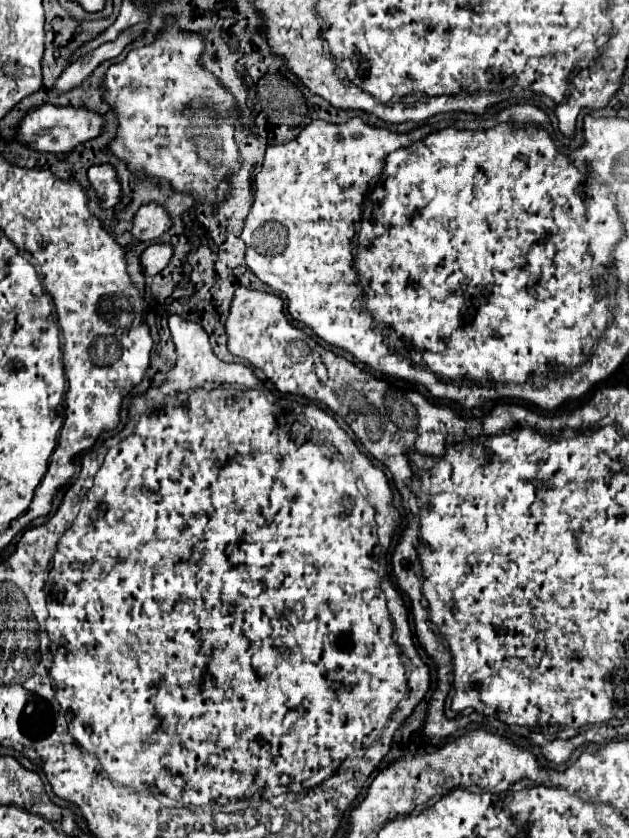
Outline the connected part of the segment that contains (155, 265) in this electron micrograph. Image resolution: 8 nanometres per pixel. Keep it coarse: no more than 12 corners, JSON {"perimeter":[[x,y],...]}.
{"perimeter":[[152,244],[140,256],[144,276],[156,276],[172,258],[168,244]]}

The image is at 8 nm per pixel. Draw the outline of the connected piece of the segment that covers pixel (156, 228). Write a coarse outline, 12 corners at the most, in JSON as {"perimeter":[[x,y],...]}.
{"perimeter":[[152,202],[136,212],[130,234],[140,242],[162,236],[166,210]]}

